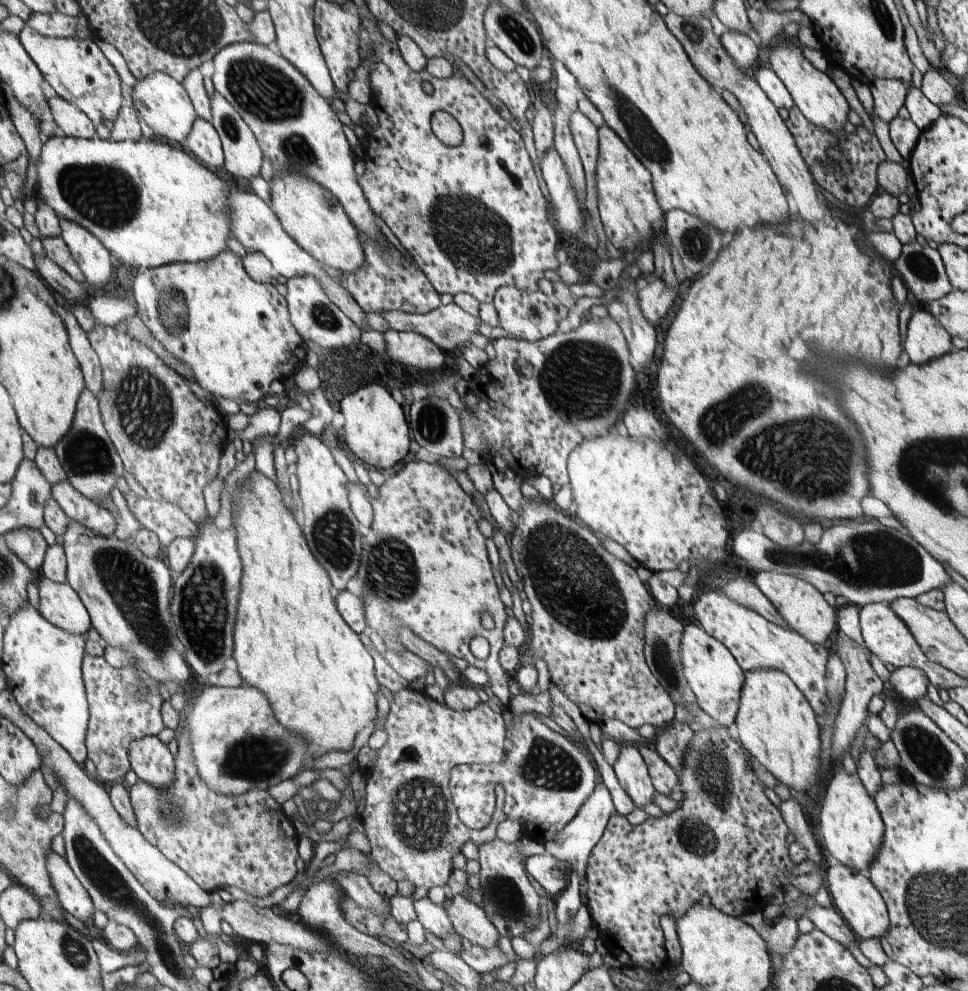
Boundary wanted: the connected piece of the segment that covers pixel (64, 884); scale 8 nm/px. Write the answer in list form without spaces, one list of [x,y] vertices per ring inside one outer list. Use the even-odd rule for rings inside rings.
[[[51,850],[47,854],[47,867],[61,907],[80,922],[86,922],[95,912],[94,905],[66,859]]]

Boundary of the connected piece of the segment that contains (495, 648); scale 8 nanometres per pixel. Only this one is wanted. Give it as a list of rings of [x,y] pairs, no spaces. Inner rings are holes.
[[[411,461],[378,487],[378,496],[371,499],[371,505],[373,523],[365,533],[367,543],[364,544],[362,554],[364,566],[360,568],[360,576],[356,576],[362,590],[359,597],[364,604],[368,631],[373,629],[383,637],[387,650],[402,654],[407,651],[398,636],[399,625],[402,624],[440,652],[450,654],[454,658],[464,658],[470,665],[488,674],[492,692],[508,709],[511,701],[508,680],[511,675],[499,663],[499,652],[504,646],[504,624],[507,624],[508,614],[498,598],[498,588],[486,552],[486,538],[478,530],[474,518],[478,508],[472,498],[458,486],[458,482],[448,474],[448,470],[438,466],[438,463]],[[485,612],[494,620],[493,630],[488,630],[481,624],[481,615]],[[474,636],[484,636],[488,640],[488,658],[478,659],[470,651],[470,640]]]

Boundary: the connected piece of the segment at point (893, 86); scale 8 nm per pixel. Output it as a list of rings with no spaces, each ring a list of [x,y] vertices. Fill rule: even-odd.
[[[876,79],[869,83],[873,96],[873,110],[878,118],[889,123],[898,116],[898,110],[904,106],[907,88],[904,82],[892,79]]]

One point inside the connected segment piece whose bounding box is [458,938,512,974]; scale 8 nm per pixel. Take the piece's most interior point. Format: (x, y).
(481, 959)

